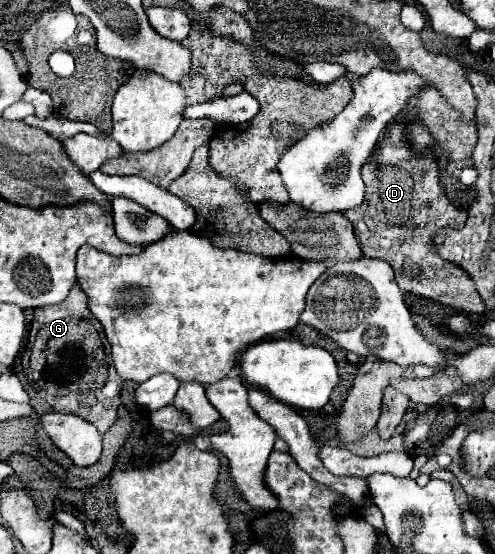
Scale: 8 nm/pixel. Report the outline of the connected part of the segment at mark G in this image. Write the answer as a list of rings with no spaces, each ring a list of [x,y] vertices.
[[[78,284],[72,286],[64,302],[34,310],[26,350],[22,352],[22,368],[28,382],[48,400],[52,410],[78,414],[92,422],[102,434],[114,424],[120,406],[122,378],[112,366],[104,330],[90,314],[86,294]]]

